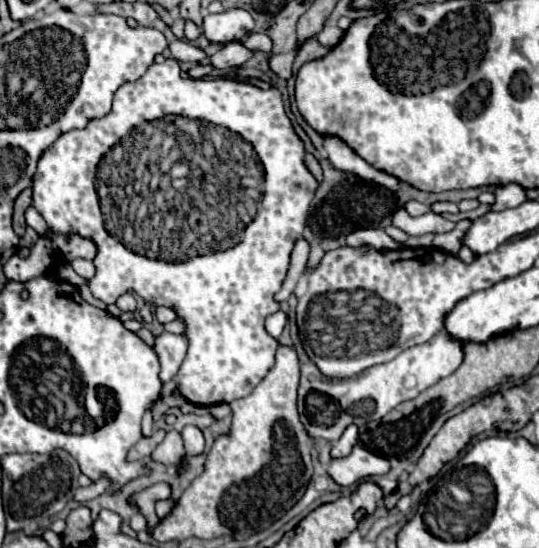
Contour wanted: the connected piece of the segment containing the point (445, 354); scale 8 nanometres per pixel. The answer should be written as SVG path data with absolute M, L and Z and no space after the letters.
M446 331L438 333L422 345L404 349L394 361L374 365L362 371L358 377L348 379L328 379L314 363L304 363L300 367L300 387L298 387L298 413L304 429L312 439L326 439L336 443L344 429L352 423L362 427L364 423L384 417L396 405L414 399L418 393L434 385L436 381L448 377L462 363L462 341L454 341Z

